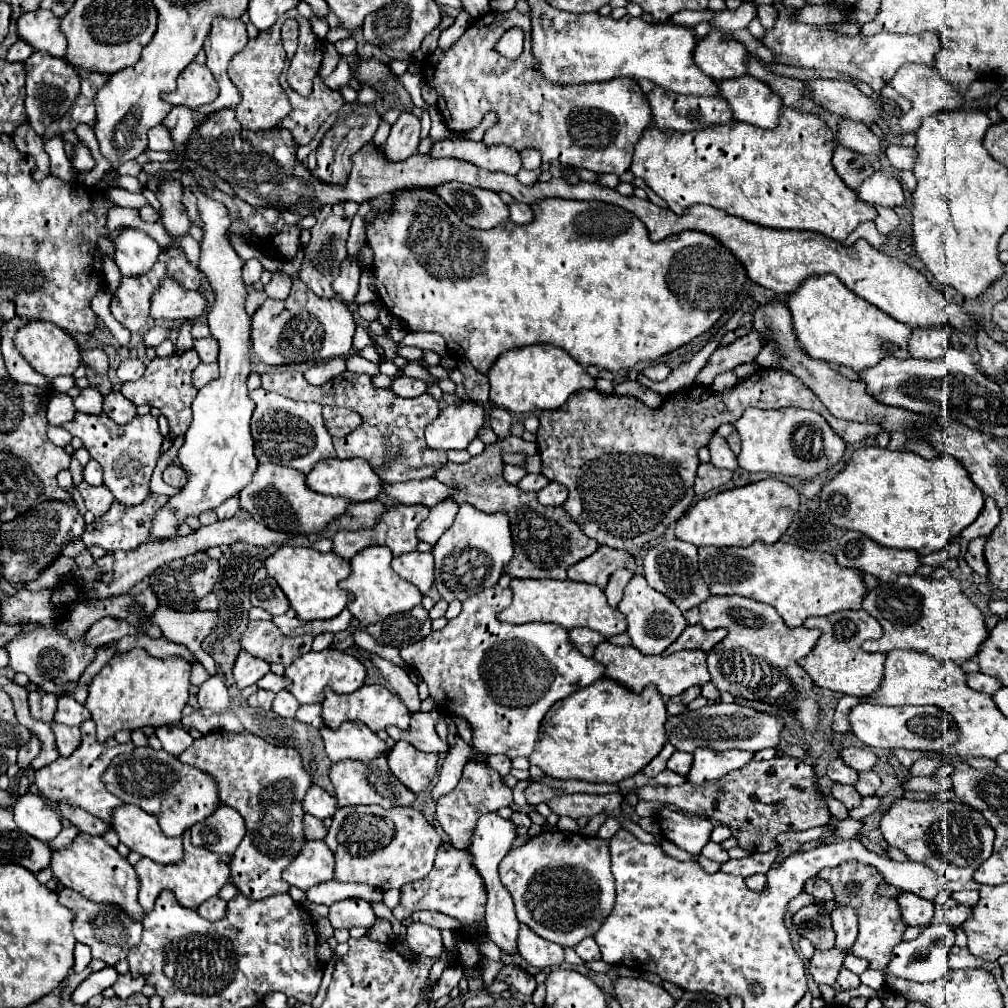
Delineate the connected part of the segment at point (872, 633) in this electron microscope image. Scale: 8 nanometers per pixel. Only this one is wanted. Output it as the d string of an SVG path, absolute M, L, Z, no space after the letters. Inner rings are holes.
M845 610L845 612L835 612L829 616L809 618L803 626L821 630L821 638L817 646L813 648L813 652L807 658L799 660L799 666L809 674L809 678L817 686L847 694L847 696L857 696L857 698L865 698L881 686L885 654L875 656L861 650L861 644L865 640L881 638L883 634L881 624L873 616L869 616L865 610L853 610L853 612Z

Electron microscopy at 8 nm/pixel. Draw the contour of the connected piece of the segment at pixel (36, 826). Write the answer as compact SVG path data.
M25 792L17 798L15 822L25 834L45 844L49 844L63 828L55 808L51 808L47 800L37 792Z

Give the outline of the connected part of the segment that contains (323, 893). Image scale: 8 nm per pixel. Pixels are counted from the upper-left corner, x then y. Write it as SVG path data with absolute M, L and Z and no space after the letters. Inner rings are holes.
M335 880L321 882L313 888L307 890L307 900L313 904L325 904L331 906L337 900L343 898L361 898L367 902L381 902L381 892L373 890L371 886L361 886L361 884L339 884Z

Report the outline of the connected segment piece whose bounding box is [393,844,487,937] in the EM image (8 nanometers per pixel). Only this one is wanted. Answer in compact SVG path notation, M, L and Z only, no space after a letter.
M441 844L435 856L433 870L425 878L401 888L401 900L399 900L399 906L393 910L393 914L397 916L397 920L403 920L415 910L437 910L461 920L461 929L458 931L460 934L476 937L478 931L472 927L484 921L486 901L485 886L477 870L473 870L469 852L457 850L451 844Z

